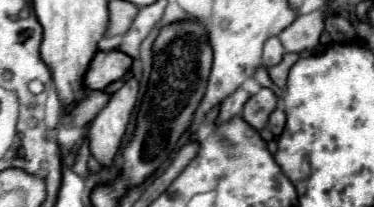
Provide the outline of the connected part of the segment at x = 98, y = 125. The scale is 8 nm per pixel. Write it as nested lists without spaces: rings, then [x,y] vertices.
[[[135,78],[127,80],[109,100],[109,104],[89,124],[91,154],[101,166],[111,166],[113,158],[123,142],[131,112],[137,102],[139,84]]]

